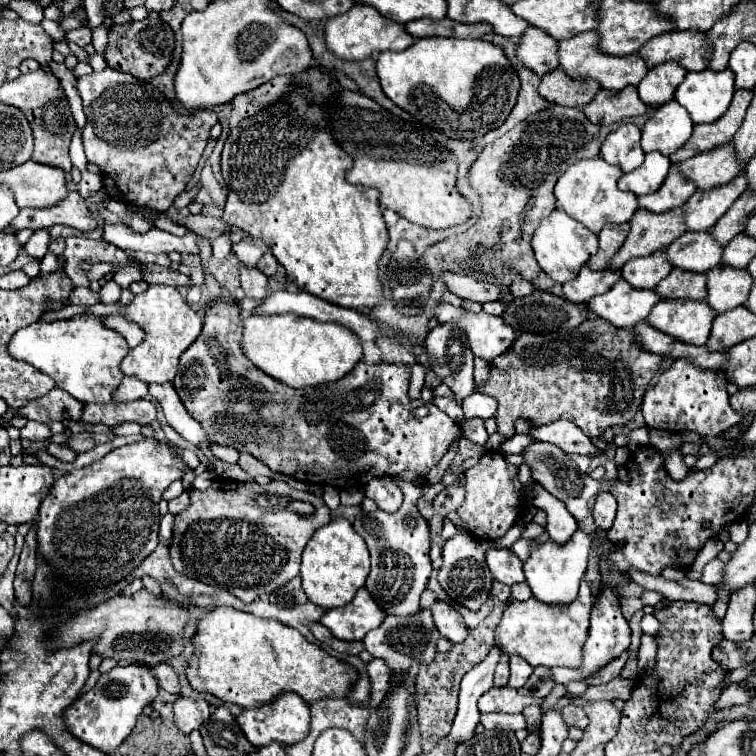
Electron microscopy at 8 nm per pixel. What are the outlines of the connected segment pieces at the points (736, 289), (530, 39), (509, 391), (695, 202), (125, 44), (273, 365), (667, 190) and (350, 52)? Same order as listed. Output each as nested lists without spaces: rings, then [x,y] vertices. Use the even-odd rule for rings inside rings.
[[[717,264],[713,270],[707,272],[707,302],[717,314],[733,310],[747,302],[751,284],[753,278],[749,276],[747,268],[735,270],[733,266]]]
[[[529,26],[529,30],[521,36],[521,44],[517,48],[517,58],[535,74],[543,76],[553,72],[559,66],[559,42],[551,38],[545,30]]]
[[[593,316],[585,320],[581,326],[553,336],[529,334],[529,332],[521,334],[517,342],[511,346],[509,354],[503,354],[503,358],[495,358],[491,362],[489,382],[479,386],[477,390],[499,400],[495,418],[499,424],[499,434],[507,438],[515,434],[513,420],[517,418],[531,420],[533,426],[551,424],[563,418],[577,424],[591,438],[591,436],[601,436],[601,432],[609,426],[617,424],[625,426],[629,420],[633,420],[649,382],[653,380],[655,372],[659,372],[661,368],[661,362],[663,358],[659,354],[649,354],[647,350],[641,350],[641,346],[637,348],[637,338],[633,334],[633,328],[617,328],[599,316]]]
[[[737,174],[727,186],[713,190],[697,190],[685,202],[687,230],[709,230],[731,208],[731,204],[745,192],[747,174]]]
[[[151,12],[149,18],[143,22],[127,22],[121,26],[113,26],[109,30],[109,46],[105,50],[105,60],[113,70],[129,72],[139,80],[151,80],[167,70],[173,58],[173,50],[175,50],[175,34],[171,26],[159,18],[159,12]]]
[[[253,314],[243,320],[243,350],[245,356],[265,374],[287,382],[291,388],[329,384],[349,374],[363,358],[361,340],[341,324],[321,324],[297,314]]]
[[[671,164],[671,170],[663,182],[663,186],[649,194],[639,196],[639,208],[651,212],[665,212],[681,206],[695,192],[695,184],[689,178],[683,178],[679,172],[679,164]]]
[[[355,4],[349,12],[329,18],[325,26],[325,38],[327,48],[343,60],[363,60],[385,50],[405,50],[415,42],[415,38],[401,24],[391,22],[389,18],[381,16],[373,6],[365,4]]]

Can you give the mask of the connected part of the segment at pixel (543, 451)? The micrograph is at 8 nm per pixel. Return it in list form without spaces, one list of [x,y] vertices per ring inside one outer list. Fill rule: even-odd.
[[[533,440],[529,446],[523,448],[521,456],[523,456],[525,464],[529,464],[533,480],[539,482],[553,496],[557,496],[561,502],[565,502],[567,510],[575,516],[575,520],[581,522],[581,520],[585,520],[589,516],[587,502],[589,502],[591,496],[595,496],[599,492],[599,488],[601,488],[599,480],[593,480],[589,474],[581,474],[577,464],[561,448],[557,448],[555,444],[549,444],[549,442]]]

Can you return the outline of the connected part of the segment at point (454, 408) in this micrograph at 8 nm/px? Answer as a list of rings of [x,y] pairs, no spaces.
[[[434,397],[432,402],[455,422],[463,422],[464,413],[462,407],[459,406],[453,399],[449,397]]]

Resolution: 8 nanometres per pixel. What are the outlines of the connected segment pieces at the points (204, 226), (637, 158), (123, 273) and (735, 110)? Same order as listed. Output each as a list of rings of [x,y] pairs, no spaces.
[[[171,206],[171,208],[165,212],[165,216],[167,216],[173,224],[183,226],[183,228],[187,228],[187,230],[199,234],[199,236],[205,236],[205,238],[209,238],[209,240],[215,240],[217,236],[225,234],[225,232],[231,228],[229,224],[221,222],[221,220],[215,218],[215,216],[205,216],[205,214],[181,216],[175,206]]]
[[[621,124],[605,138],[601,146],[601,156],[609,164],[619,166],[623,172],[631,172],[643,162],[645,152],[641,150],[639,140],[641,130],[635,124]]]
[[[129,266],[123,270],[117,270],[117,276],[113,276],[113,280],[121,286],[121,288],[129,288],[129,284],[141,280],[141,272],[137,266]]]
[[[737,90],[729,110],[717,122],[695,124],[691,138],[685,142],[685,146],[681,146],[675,154],[671,154],[669,160],[683,162],[695,154],[701,154],[701,152],[707,152],[715,146],[727,144],[735,136],[735,132],[739,130],[739,126],[745,118],[745,112],[751,104],[751,98],[753,98],[751,90]]]

